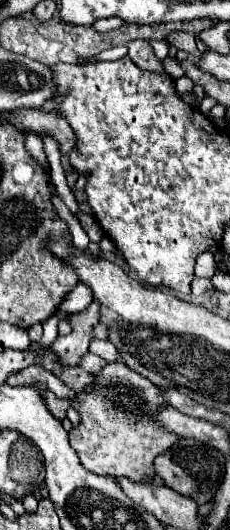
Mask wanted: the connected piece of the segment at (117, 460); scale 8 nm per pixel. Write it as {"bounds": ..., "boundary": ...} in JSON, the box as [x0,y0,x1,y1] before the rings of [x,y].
{"bounds":[42,362,178,482],"boundary":[[[122,362],[108,364],[100,374],[96,374],[94,392],[78,394],[76,402],[60,400],[50,390],[42,392],[42,396],[46,400],[46,406],[50,406],[50,412],[54,416],[58,416],[60,420],[66,418],[66,410],[68,408],[76,408],[78,410],[78,414],[82,416],[82,422],[80,422],[80,426],[70,430],[70,446],[76,448],[76,454],[78,454],[82,466],[86,466],[94,474],[102,474],[102,476],[130,476],[130,478],[134,478],[134,482],[150,482],[150,478],[154,476],[154,466],[152,466],[154,458],[160,456],[162,452],[166,452],[174,442],[178,442],[178,436],[166,432],[162,426],[158,426],[158,424],[154,424],[150,420],[150,414],[158,406],[166,404],[160,398],[158,388],[152,386],[150,380],[138,376],[136,372],[130,372],[130,368],[126,368]]]}

